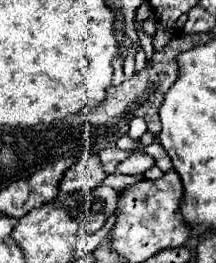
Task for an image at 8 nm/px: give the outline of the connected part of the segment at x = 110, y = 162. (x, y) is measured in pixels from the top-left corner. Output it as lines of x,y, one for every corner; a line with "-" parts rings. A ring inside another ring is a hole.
107,148
99,154
101,162
103,162
103,168
107,168
107,174
115,174
117,172
117,166
129,158
133,152
137,152
137,148
131,148
131,150
119,150
119,148

